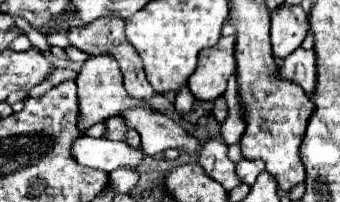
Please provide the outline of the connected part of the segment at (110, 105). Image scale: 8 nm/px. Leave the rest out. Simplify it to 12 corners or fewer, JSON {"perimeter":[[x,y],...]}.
{"perimeter":[[112,55],[84,61],[76,85],[80,131],[148,107],[122,85]]}

